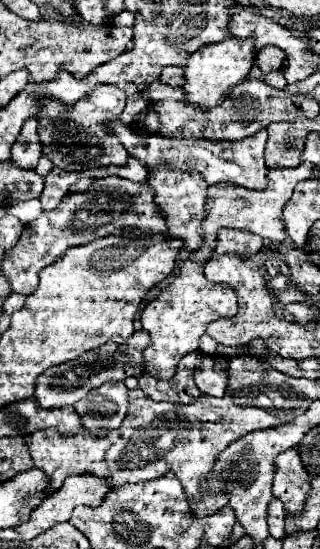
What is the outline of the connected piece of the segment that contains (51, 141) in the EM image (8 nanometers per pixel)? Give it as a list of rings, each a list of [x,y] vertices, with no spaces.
[[[100,84],[94,92],[82,96],[80,102],[72,106],[64,106],[56,100],[46,98],[42,102],[42,112],[38,114],[38,120],[48,120],[40,122],[40,142],[48,148],[48,158],[54,162],[54,166],[68,170],[98,168],[98,164],[124,166],[128,162],[126,148],[114,134],[106,132],[106,122],[120,116],[124,104],[124,92],[112,84]]]

